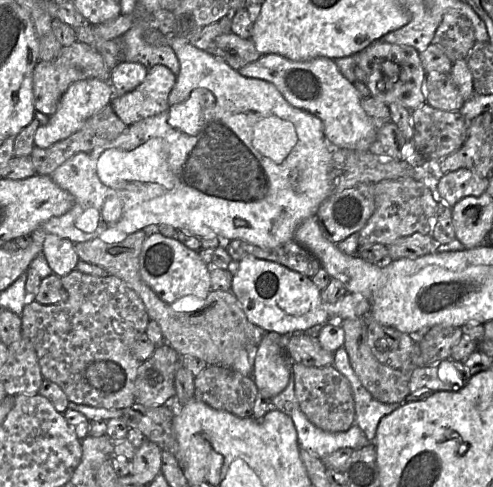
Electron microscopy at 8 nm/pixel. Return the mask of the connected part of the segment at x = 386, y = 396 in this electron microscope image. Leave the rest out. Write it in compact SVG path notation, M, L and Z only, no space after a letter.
M367 298L365 300L369 305L368 313L360 317L342 321L341 325L345 331L343 348L347 351L350 364L361 384L375 400L385 404L404 402L405 398L411 393L408 387L409 375L404 374L400 369L394 369L380 363L373 356L367 343L367 329L370 323L371 304Z

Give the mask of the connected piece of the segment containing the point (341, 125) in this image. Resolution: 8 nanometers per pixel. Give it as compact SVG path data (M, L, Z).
M268 54L262 55L260 59L242 67L238 72L243 77L273 84L290 105L320 118L325 138L333 148L369 151L376 139L377 130L362 108L362 99L332 59L318 57L295 62L277 54Z

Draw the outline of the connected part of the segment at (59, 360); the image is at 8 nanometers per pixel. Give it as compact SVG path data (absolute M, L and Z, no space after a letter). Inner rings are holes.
M77 269L61 277L68 293L65 302L44 305L27 303L20 315L22 337L35 349L42 376L56 383L72 403L105 409L124 409L135 402L135 380L141 364L131 351L135 339L145 333L150 321L140 297L121 279L108 275L99 277Z

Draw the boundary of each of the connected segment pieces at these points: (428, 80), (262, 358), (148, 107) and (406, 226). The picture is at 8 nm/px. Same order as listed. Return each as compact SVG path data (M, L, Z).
M438 72L426 73L424 95L428 105L448 112L459 111L465 102L450 75Z
M267 333L257 345L251 377L263 398L272 400L288 385L292 363L284 347L290 336Z
M153 66L137 88L123 95L114 95L109 104L116 115L130 126L165 111L176 80L176 75L166 66Z
M411 177L385 180L373 184L375 210L367 224L358 233L359 248L372 244L389 246L401 237L414 233L431 235L435 224L438 203L434 193Z

